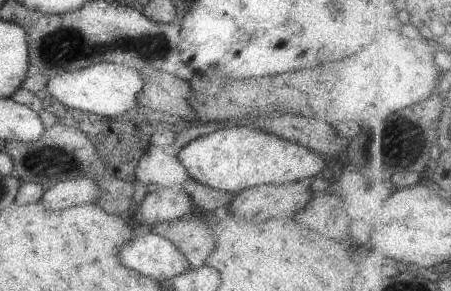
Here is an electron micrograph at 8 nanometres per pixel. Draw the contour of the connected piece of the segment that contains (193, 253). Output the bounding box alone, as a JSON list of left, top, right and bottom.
[148,213,215,269]

